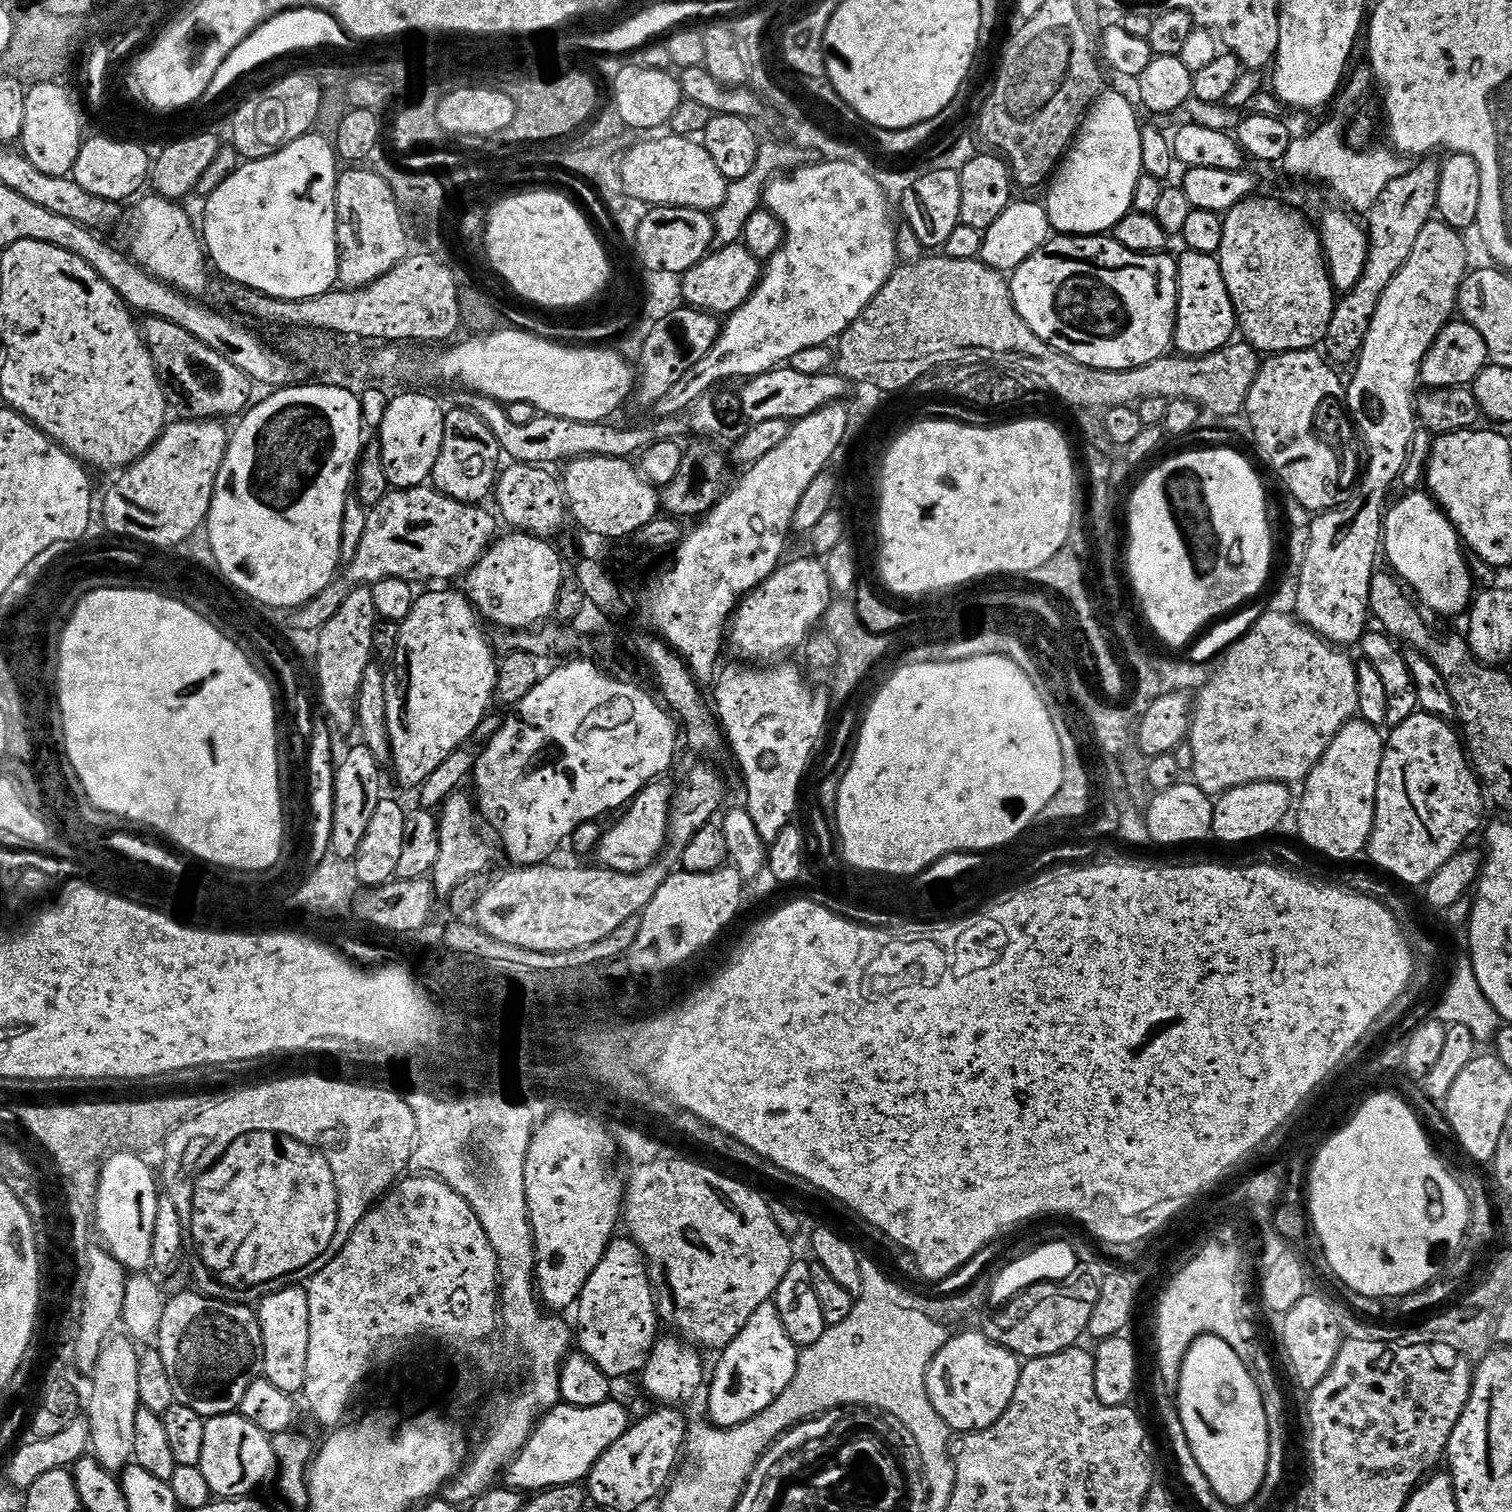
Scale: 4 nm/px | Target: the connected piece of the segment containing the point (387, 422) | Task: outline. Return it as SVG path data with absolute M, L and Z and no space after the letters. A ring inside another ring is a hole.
M404 392L389 399L386 418L382 418L382 426L378 430L378 443L386 466L386 478L393 489L418 488L431 481L442 450L445 411L445 405L440 405L424 392Z

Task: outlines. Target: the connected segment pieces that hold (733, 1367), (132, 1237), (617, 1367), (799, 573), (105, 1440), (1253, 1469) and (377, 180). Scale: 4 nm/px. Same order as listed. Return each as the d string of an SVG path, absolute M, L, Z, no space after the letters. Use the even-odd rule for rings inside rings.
M769 1302L758 1306L754 1314L750 1314L750 1322L719 1353L720 1361L716 1369L711 1369L710 1383L706 1388L708 1396L707 1419L718 1428L736 1428L742 1422L750 1422L766 1406L770 1406L794 1382L794 1374L798 1370L798 1358L801 1349L786 1334L786 1326L782 1326L782 1318L778 1318L775 1303Z
M118 1152L103 1161L97 1186L94 1220L100 1227L103 1243L114 1258L129 1273L143 1273L152 1263L154 1226L158 1218L160 1196L156 1192L156 1180L148 1169L143 1155L134 1152Z
M630 1238L613 1239L608 1252L598 1262L598 1270L590 1274L590 1282L582 1290L575 1309L576 1320L574 1319L574 1336L578 1341L579 1351L598 1366L598 1370L605 1372L609 1378L616 1376L632 1376L643 1373L648 1362L648 1356L656 1347L658 1333L662 1328L662 1321L658 1315L658 1301L652 1293L652 1283L648 1277L648 1261L644 1259L644 1251Z
M823 559L792 560L781 563L765 584L740 601L730 621L726 644L744 662L776 662L787 652L803 649L814 629L832 605L834 593L828 565Z
M117 1335L109 1339L98 1356L96 1369L90 1373L92 1380L92 1397L86 1400L86 1415L92 1431L91 1455L107 1472L121 1473L129 1464L133 1463L134 1454L134 1417L141 1408L138 1394L138 1368L141 1353L136 1350L137 1345L127 1335Z
M1202 1336L1190 1346L1180 1366L1179 1388L1180 1421L1194 1450L1194 1458L1198 1466L1202 1466L1202 1474L1206 1474L1220 1502L1228 1504L1233 1510L1239 1510L1243 1504L1248 1504L1255 1496L1257 1498L1261 1495L1264 1480L1270 1476L1271 1444L1264 1409L1265 1393L1256 1384L1256 1379L1242 1358L1238 1358L1234 1349L1217 1336Z
M376 172L339 173L336 181L336 237L340 247L339 283L346 288L364 288L372 284L409 255L410 237L404 227L400 204L388 183Z

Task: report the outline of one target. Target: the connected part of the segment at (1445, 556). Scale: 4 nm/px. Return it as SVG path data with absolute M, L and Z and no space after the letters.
M1409 491L1395 504L1396 501L1384 517L1382 556L1388 559L1387 567L1411 589L1429 613L1437 612L1440 616L1467 613L1474 599L1472 572L1464 561L1466 549L1456 527L1427 491Z

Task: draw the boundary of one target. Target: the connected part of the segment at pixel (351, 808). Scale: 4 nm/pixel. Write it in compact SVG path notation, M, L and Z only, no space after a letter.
M357 744L335 769L331 851L339 861L351 861L358 853L378 804L384 798L382 772L382 766L374 754L363 744Z

